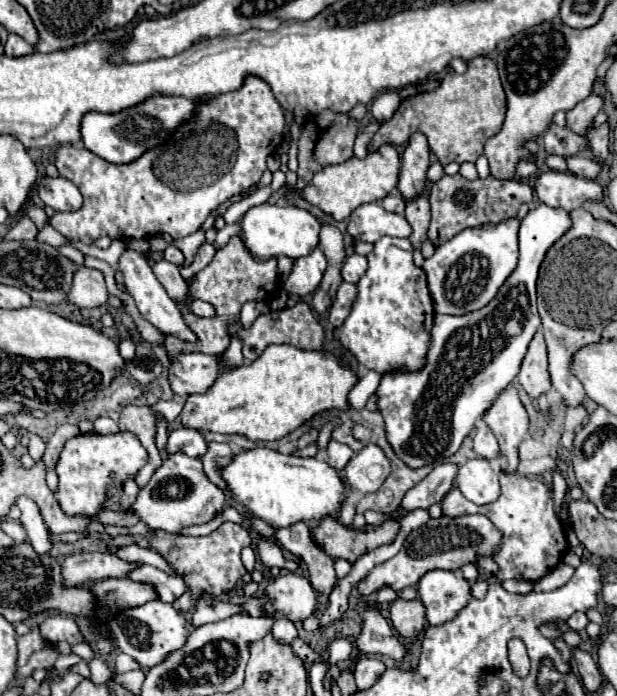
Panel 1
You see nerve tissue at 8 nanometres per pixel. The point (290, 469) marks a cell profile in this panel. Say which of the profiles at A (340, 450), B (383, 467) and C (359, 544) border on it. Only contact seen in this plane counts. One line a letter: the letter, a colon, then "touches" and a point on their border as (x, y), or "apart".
A: touches (332, 467)
B: touches (343, 483)
C: touches (330, 516)

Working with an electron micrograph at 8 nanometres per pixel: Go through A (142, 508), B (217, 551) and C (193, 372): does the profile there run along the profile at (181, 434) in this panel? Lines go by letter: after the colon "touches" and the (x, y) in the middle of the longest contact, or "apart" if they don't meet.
A: touches (184, 453)
B: apart
C: apart

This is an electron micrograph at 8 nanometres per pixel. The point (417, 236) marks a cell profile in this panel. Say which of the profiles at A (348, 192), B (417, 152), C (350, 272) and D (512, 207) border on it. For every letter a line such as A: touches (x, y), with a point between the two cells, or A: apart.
A: apart
B: touches (414, 197)
C: apart
D: touches (430, 216)

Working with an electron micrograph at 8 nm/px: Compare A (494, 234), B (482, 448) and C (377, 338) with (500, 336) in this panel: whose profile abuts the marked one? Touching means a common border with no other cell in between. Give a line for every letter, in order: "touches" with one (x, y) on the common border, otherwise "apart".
A: touches (499, 288)
B: touches (474, 426)
C: touches (426, 355)

